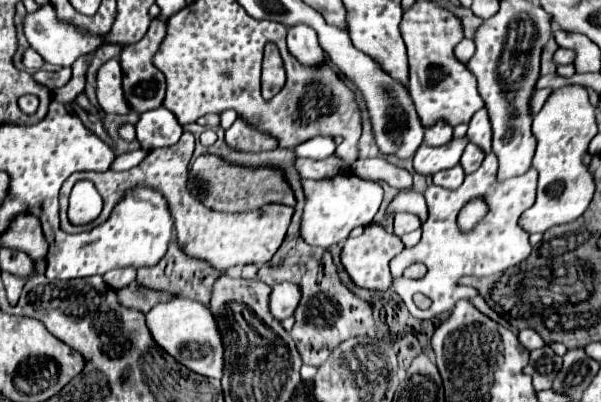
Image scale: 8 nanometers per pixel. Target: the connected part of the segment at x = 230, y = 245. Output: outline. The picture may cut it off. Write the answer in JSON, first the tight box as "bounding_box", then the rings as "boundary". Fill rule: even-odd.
{"bounding_box":[60,131,294,269],"boundary":[[[184,131],[180,141],[172,147],[160,147],[160,149],[152,149],[146,159],[130,169],[130,171],[106,171],[106,173],[72,173],[66,181],[64,181],[60,189],[60,221],[62,221],[62,229],[68,233],[80,233],[80,231],[90,231],[94,227],[98,227],[100,223],[104,223],[110,213],[114,211],[114,207],[124,199],[124,193],[136,189],[136,187],[150,187],[156,189],[164,195],[164,199],[168,201],[168,209],[172,213],[174,219],[174,227],[178,233],[178,247],[192,259],[200,259],[210,263],[214,269],[228,269],[228,267],[236,267],[236,265],[246,265],[246,263],[264,263],[268,261],[276,249],[280,247],[280,241],[284,239],[284,233],[288,229],[290,217],[294,213],[292,207],[286,205],[264,205],[262,209],[250,211],[250,213],[218,213],[218,211],[210,211],[208,207],[204,207],[198,199],[194,199],[186,187],[186,177],[188,177],[188,163],[192,159],[194,153],[194,135],[190,131]],[[78,179],[90,179],[96,187],[98,193],[104,199],[104,209],[98,215],[96,221],[88,223],[88,225],[72,225],[68,217],[66,217],[66,209],[68,209],[70,189]]]}

